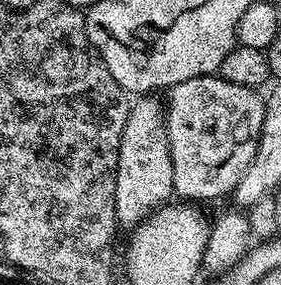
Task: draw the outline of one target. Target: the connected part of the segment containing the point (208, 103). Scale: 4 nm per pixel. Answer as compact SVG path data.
M206 74L200 78L193 80L185 80L181 84L170 87L171 103L166 103L165 113L167 115L167 135L169 136L169 144L171 145L171 159L173 160L173 172L175 173L175 189L174 193L183 200L197 200L193 198L219 198L222 194L230 195L235 189L235 185L241 180L241 176L245 176L245 172L249 168L249 164L253 160L253 156L259 147L259 137L261 136L261 128L265 120L265 98L258 89L250 86L242 86L241 84L229 84L229 80L220 78L215 74Z

